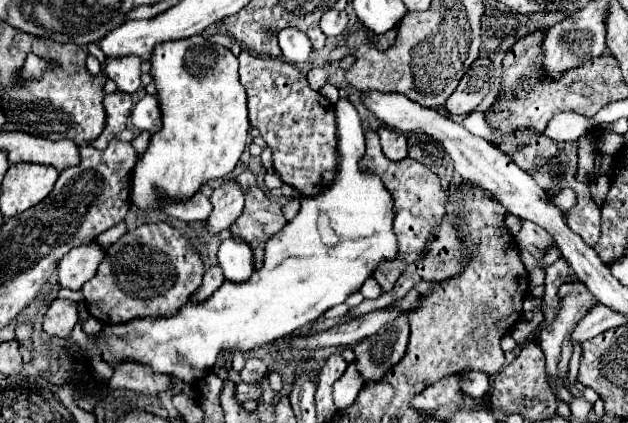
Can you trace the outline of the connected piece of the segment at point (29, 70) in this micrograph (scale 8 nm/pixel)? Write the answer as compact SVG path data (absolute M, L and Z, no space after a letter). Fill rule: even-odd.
M28 55L28 57L26 57L26 65L24 65L24 69L20 71L20 79L24 79L24 81L38 79L38 77L44 73L44 69L48 69L48 67L50 67L48 61L44 61L44 59L36 57L36 55Z

